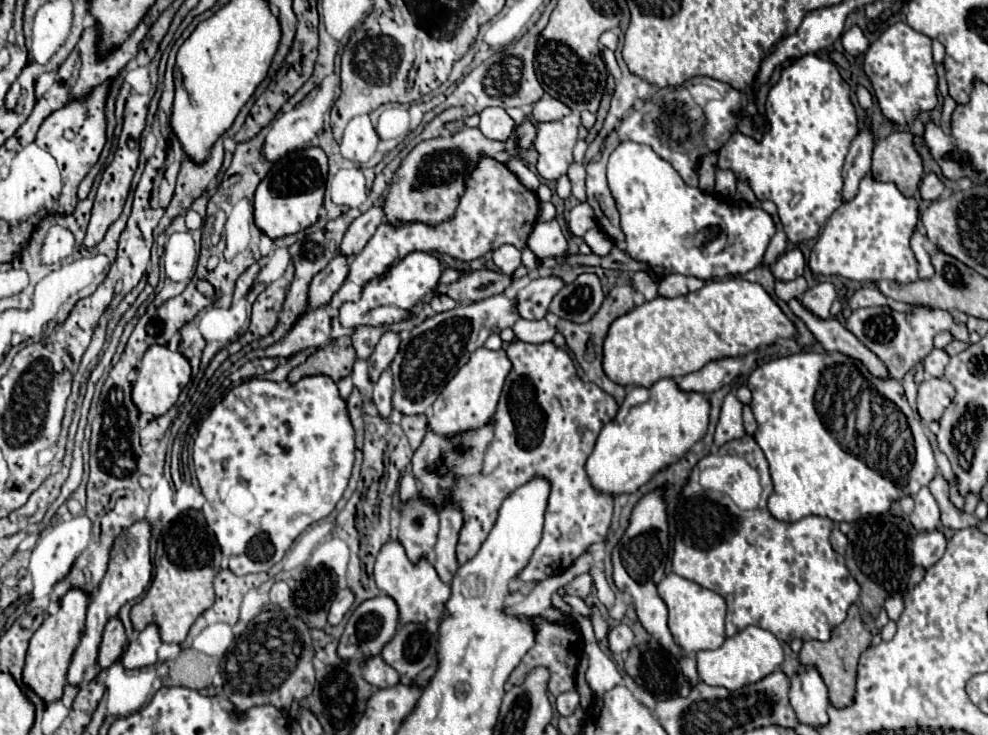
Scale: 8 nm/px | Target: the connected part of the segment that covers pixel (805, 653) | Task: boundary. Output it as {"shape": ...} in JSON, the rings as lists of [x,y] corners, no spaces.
{"shape":[[[853,604],[845,622],[841,622],[839,626],[835,626],[835,630],[831,630],[831,638],[827,642],[805,642],[801,652],[799,652],[799,660],[801,664],[813,664],[819,668],[823,682],[829,688],[829,700],[833,702],[833,706],[837,708],[845,708],[853,704],[855,698],[855,676],[857,676],[857,660],[861,656],[861,652],[871,644],[871,632],[863,626],[861,622],[861,614],[859,614],[859,606]]]}

